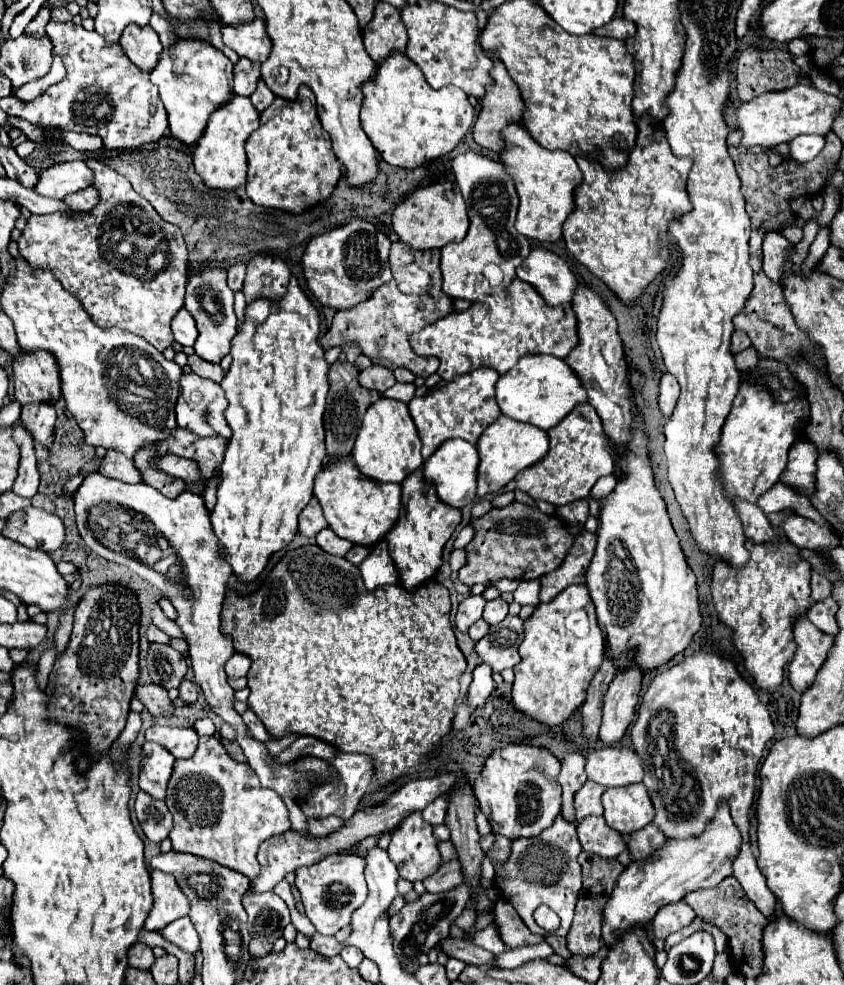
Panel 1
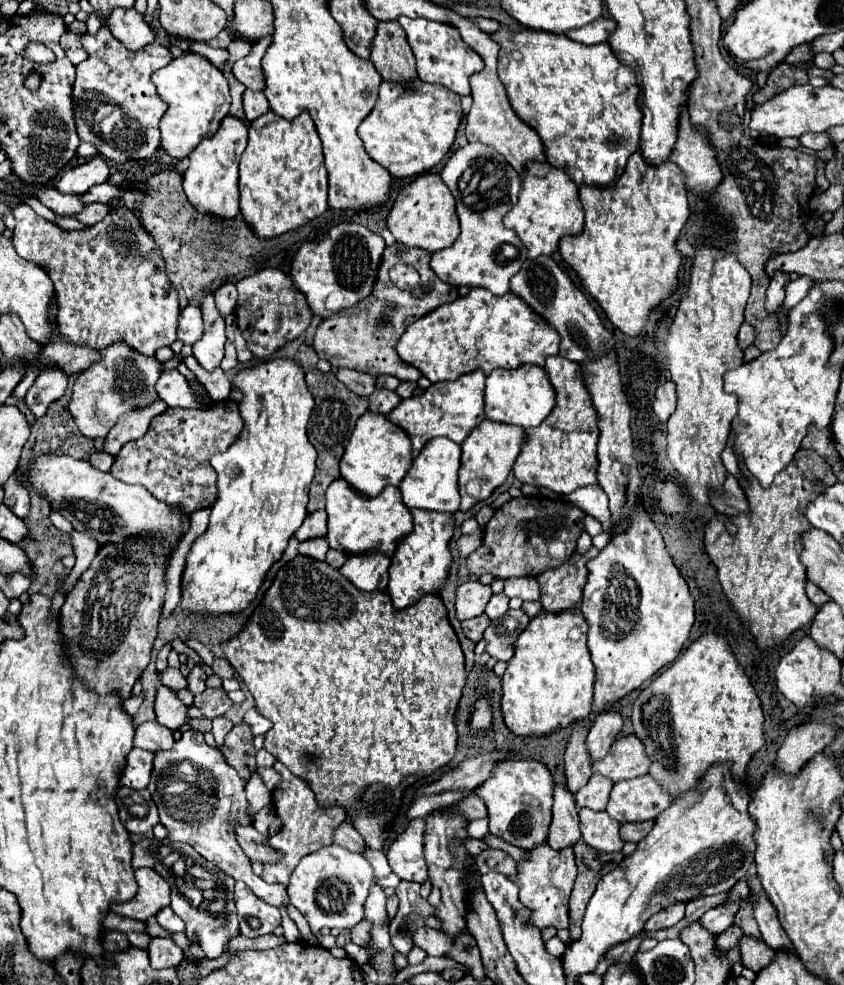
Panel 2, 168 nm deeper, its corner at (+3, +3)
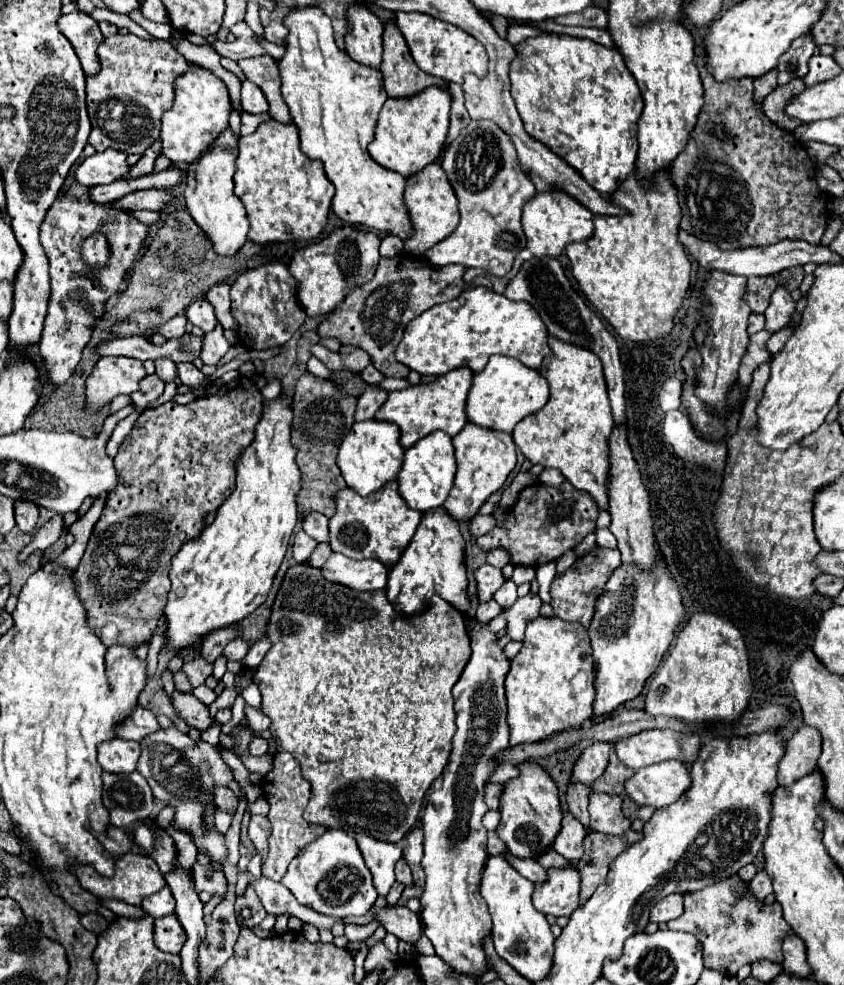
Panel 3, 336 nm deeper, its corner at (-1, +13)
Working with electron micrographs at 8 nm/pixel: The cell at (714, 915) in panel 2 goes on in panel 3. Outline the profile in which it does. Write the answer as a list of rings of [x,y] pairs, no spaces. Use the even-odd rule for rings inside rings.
[[[761,870],[755,874],[755,878],[747,886],[747,894],[751,894],[755,900],[763,902],[771,894],[771,878]]]

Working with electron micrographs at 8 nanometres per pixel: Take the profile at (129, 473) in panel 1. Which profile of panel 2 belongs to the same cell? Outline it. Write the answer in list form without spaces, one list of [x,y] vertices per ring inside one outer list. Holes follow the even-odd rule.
[[[155,400],[147,408],[137,408],[137,410],[127,412],[127,416],[121,416],[105,438],[105,452],[117,456],[123,444],[145,436],[151,418],[165,412],[165,408],[167,404],[163,404],[163,400]]]

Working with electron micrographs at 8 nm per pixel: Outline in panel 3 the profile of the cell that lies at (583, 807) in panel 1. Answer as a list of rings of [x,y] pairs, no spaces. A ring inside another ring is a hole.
[[[611,750],[609,756],[609,764],[603,772],[603,776],[599,776],[593,784],[593,792],[605,792],[605,794],[623,794],[623,782],[633,774],[635,770],[623,766],[623,762],[619,762],[619,758],[615,756],[615,752]]]

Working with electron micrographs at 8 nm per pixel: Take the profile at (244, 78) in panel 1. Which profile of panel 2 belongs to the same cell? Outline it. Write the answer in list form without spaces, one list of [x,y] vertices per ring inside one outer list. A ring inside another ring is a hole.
[[[271,36],[257,40],[257,44],[251,48],[251,54],[233,64],[233,76],[249,90],[263,90],[265,88],[261,58],[263,58],[265,50],[269,48],[269,44],[271,44]]]

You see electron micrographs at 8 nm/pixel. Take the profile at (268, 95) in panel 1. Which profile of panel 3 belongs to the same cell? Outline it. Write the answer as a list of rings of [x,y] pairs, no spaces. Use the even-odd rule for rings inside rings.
[[[243,80],[243,86],[241,86],[241,106],[245,112],[251,112],[251,114],[263,114],[269,110],[269,102],[263,96],[263,90],[249,80]]]

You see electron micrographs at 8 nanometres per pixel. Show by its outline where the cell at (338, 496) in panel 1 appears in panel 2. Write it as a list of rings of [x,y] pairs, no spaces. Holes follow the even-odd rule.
[[[335,480],[325,492],[327,498],[327,544],[333,550],[345,552],[345,554],[367,554],[367,552],[381,552],[387,558],[393,556],[397,544],[401,538],[411,534],[413,530],[413,518],[409,514],[409,508],[401,502],[401,492],[395,486],[387,486],[383,494],[369,498],[355,488],[351,488],[345,480]]]

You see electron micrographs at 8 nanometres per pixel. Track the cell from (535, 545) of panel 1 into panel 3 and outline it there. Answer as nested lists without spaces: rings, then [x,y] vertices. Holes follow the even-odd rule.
[[[567,480],[557,486],[543,486],[543,484],[531,484],[521,492],[519,502],[523,506],[513,506],[507,510],[507,518],[501,526],[495,526],[491,532],[485,536],[477,538],[477,544],[483,552],[491,552],[495,548],[503,548],[509,552],[511,564],[527,564],[527,566],[541,566],[545,562],[557,560],[561,554],[567,550],[575,548],[589,532],[595,530],[595,520],[597,520],[597,504],[591,498],[589,492],[573,488]]]

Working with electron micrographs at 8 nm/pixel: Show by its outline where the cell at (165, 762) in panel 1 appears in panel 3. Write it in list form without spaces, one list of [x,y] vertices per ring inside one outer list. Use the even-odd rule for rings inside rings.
[[[113,738],[111,742],[103,742],[97,752],[99,764],[105,772],[129,774],[137,770],[137,762],[141,758],[141,744],[135,740]]]

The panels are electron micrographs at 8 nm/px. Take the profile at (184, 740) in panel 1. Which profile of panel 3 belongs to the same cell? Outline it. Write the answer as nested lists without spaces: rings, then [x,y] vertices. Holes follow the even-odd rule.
[[[137,706],[135,714],[131,714],[131,718],[127,718],[127,722],[123,722],[123,726],[119,726],[119,738],[143,740],[145,736],[153,734],[155,730],[159,730],[155,712]]]

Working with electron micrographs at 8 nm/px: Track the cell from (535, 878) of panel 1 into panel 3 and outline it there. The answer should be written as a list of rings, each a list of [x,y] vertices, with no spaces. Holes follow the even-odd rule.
[[[575,866],[549,868],[547,880],[535,884],[533,904],[543,914],[570,917],[579,906],[579,874]]]

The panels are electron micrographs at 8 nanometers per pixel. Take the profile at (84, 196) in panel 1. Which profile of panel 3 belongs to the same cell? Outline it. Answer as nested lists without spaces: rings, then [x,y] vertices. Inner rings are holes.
[[[155,142],[155,144],[141,156],[141,160],[139,160],[135,166],[129,168],[127,178],[131,178],[131,176],[145,176],[145,174],[151,174],[151,172],[153,172],[153,164],[155,164],[155,160],[157,160],[159,154],[161,154],[161,142]]]

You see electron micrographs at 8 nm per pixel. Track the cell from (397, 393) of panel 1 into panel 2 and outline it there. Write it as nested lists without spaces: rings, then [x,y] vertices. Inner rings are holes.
[[[375,390],[369,396],[369,412],[389,414],[399,402],[401,402],[401,398],[393,390]]]

